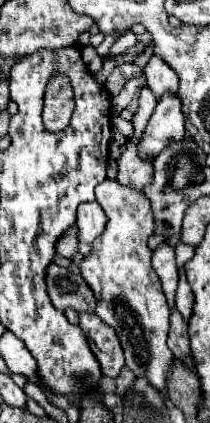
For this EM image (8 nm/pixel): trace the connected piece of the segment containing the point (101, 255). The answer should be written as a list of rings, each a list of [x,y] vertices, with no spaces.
[[[110,179],[96,187],[96,201],[108,215],[108,225],[92,243],[92,253],[80,263],[82,277],[98,299],[96,315],[116,331],[122,343],[126,367],[136,377],[148,379],[156,391],[164,393],[164,383],[168,383],[168,371],[172,371],[174,355],[166,345],[170,309],[162,293],[160,279],[150,267],[152,251],[146,243],[154,231],[150,203],[144,193],[122,187],[118,181]]]

